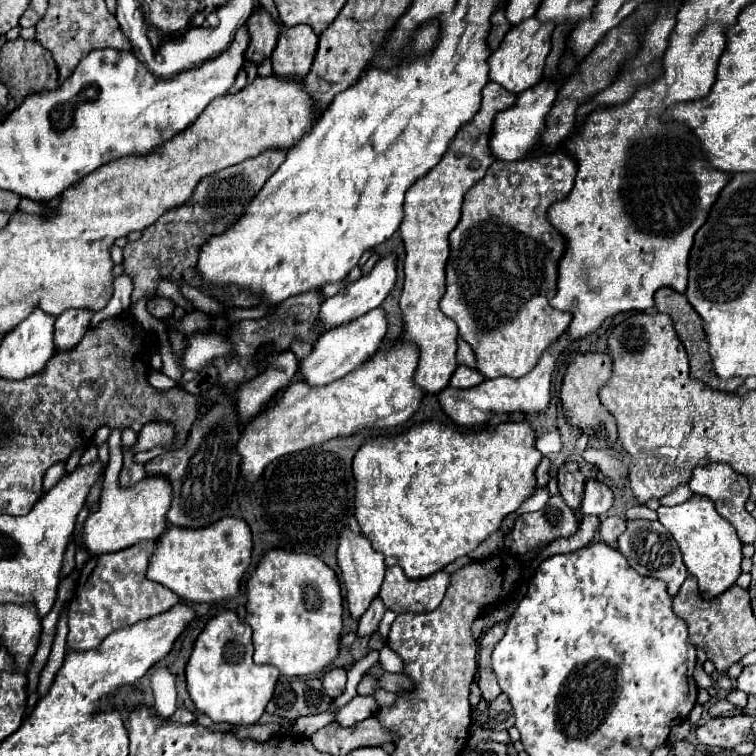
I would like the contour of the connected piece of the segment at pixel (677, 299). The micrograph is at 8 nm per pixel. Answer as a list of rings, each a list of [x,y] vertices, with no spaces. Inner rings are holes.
[[[659,288],[655,292],[655,306],[659,312],[665,312],[673,318],[673,324],[675,324],[675,330],[679,334],[679,338],[683,340],[685,344],[685,350],[689,354],[689,366],[691,366],[691,376],[693,378],[699,378],[703,380],[705,384],[709,384],[711,388],[715,390],[723,390],[723,392],[733,392],[737,390],[741,384],[743,384],[743,378],[735,376],[731,380],[723,380],[719,376],[715,376],[715,370],[713,370],[713,364],[711,364],[711,358],[709,358],[709,342],[705,338],[705,330],[703,330],[703,322],[701,322],[701,316],[695,312],[695,308],[689,304],[687,296],[685,294],[679,294],[671,288]]]

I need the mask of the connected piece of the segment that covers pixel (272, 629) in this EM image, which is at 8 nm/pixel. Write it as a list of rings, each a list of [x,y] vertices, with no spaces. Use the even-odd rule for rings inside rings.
[[[271,550],[247,584],[247,624],[253,630],[255,664],[273,664],[283,676],[309,676],[339,654],[343,596],[337,574],[309,554]]]

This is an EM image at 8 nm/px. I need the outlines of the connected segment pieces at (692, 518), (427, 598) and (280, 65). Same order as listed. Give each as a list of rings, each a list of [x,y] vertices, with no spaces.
[[[693,496],[691,500],[677,506],[659,506],[657,514],[659,522],[677,540],[683,552],[683,562],[689,574],[697,578],[699,592],[703,598],[715,598],[735,584],[735,580],[741,576],[741,540],[733,524],[717,514],[715,504],[709,498]]]
[[[391,566],[385,572],[379,596],[383,604],[397,614],[423,614],[435,610],[441,604],[449,582],[451,576],[445,570],[423,580],[409,580],[399,566]]]
[[[307,24],[283,28],[275,52],[271,54],[273,72],[277,76],[305,78],[317,54],[319,36]]]

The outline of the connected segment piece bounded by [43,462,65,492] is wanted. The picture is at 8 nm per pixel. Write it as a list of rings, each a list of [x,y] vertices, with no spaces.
[[[65,462],[53,464],[53,466],[47,470],[45,480],[43,480],[43,488],[45,488],[45,492],[47,492],[47,490],[51,490],[51,488],[61,480],[61,476],[63,476],[63,474],[65,474]]]

